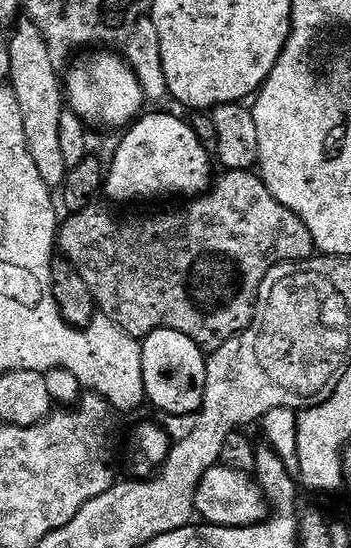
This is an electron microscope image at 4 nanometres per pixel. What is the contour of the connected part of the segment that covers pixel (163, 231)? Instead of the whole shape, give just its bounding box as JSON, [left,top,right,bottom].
[57,170,316,352]

